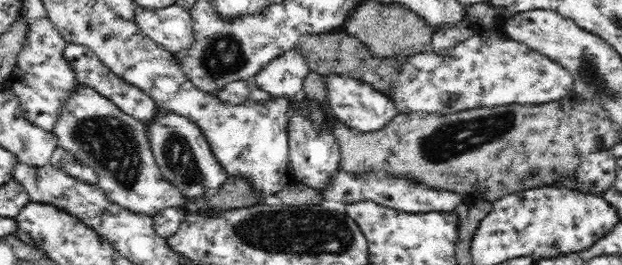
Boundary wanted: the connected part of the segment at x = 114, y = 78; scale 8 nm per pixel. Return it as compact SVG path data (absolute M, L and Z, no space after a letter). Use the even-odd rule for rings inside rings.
M68 44L64 56L68 58L68 62L72 64L77 83L86 84L86 86L93 87L103 96L113 100L122 111L128 115L134 116L138 120L145 123L156 121L160 115L160 106L157 105L156 100L152 99L146 92L142 91L140 87L136 87L132 83L118 77L113 71L110 71L106 64L86 46L78 44Z

